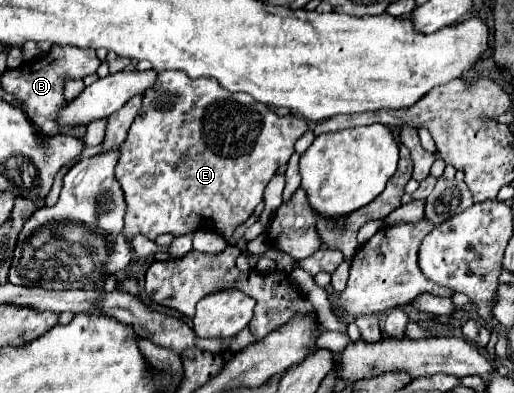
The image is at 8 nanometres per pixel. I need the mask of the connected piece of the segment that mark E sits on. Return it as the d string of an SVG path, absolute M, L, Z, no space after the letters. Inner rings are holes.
M165 70L165 72L157 72L157 80L155 84L145 90L143 94L143 106L135 118L135 122L131 124L129 132L127 132L127 140L123 142L121 150L119 150L119 160L117 160L117 166L115 166L115 180L121 184L121 190L123 190L123 196L125 196L125 204L127 204L127 212L125 212L125 226L123 226L123 236L127 240L133 240L137 234L143 234L147 236L149 240L155 240L159 234L173 234L173 236L181 236L181 234L187 234L189 230L195 232L197 228L205 228L205 230L213 230L223 234L225 236L225 242L229 246L237 246L241 248L245 244L245 240L231 240L233 236L233 230L237 226L241 226L255 210L255 206L263 200L263 190L265 186L269 184L269 180L275 176L277 168L283 166L291 154L293 154L293 144L297 142L297 138L303 136L303 132L307 130L307 122L303 118L297 118L297 116L279 116L275 114L271 108L267 108L265 104L259 104L259 102L253 102L253 98L249 98L247 94L231 94L227 92L225 88L217 86L217 80L213 78L189 78L185 72L171 72L171 70Z

